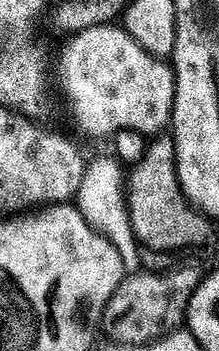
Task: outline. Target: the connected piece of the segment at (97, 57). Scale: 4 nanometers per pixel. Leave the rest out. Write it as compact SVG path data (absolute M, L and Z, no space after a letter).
M112 24L89 28L70 39L63 50L63 60L59 70L63 73L63 88L71 100L71 108L83 121L83 126L91 134L103 130L103 122L115 122L119 132L130 132L136 136L160 135L170 125L175 108L176 80L174 69L160 58L148 53L133 36L129 36L122 25Z

